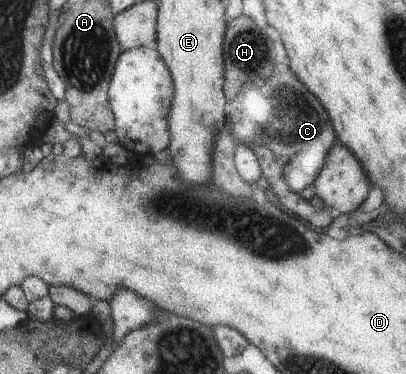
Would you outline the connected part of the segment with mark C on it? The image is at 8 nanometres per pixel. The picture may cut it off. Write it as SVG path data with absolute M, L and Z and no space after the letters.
M274 64L274 71L268 79L254 79L246 81L236 92L236 97L226 103L226 129L239 143L256 143L267 147L273 155L284 159L282 173L288 189L297 194L307 185L314 184L315 177L320 167L326 161L328 149L337 142L330 118L326 110L302 82L294 75L294 72L285 64Z

